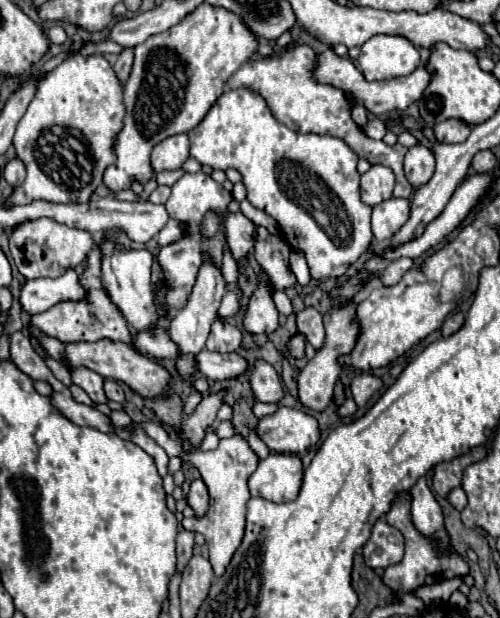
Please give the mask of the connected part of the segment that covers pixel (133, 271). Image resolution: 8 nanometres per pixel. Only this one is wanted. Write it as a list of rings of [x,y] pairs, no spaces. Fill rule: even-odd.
[[[106,237],[100,239],[100,243],[102,243],[102,253],[104,253],[102,279],[104,279],[104,287],[106,287],[108,295],[112,297],[116,307],[124,313],[130,329],[134,329],[134,331],[154,331],[160,323],[160,315],[158,315],[158,309],[156,309],[154,289],[152,289],[152,281],[150,281],[150,269],[152,269],[152,261],[154,261],[152,255],[148,251],[118,249]]]

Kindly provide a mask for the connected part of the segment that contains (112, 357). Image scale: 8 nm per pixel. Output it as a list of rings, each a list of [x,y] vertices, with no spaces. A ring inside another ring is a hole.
[[[96,341],[96,343],[64,343],[64,359],[70,369],[76,367],[88,367],[96,371],[102,377],[112,377],[116,381],[122,381],[130,385],[132,391],[140,393],[142,397],[160,397],[164,389],[168,387],[168,371],[154,363],[152,359],[140,355],[130,345],[114,343],[114,341]]]

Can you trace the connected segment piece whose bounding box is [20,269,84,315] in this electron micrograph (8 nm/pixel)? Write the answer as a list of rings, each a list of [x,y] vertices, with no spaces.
[[[66,269],[66,273],[56,279],[26,281],[20,293],[20,305],[26,313],[34,315],[50,309],[58,301],[80,297],[84,297],[84,289],[80,289],[78,285],[78,273],[74,269]]]

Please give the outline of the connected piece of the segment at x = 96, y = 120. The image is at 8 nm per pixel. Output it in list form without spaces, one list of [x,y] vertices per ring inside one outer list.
[[[74,55],[58,65],[48,77],[44,77],[36,95],[30,101],[24,117],[20,119],[14,135],[14,149],[18,159],[26,165],[26,181],[24,185],[14,189],[12,203],[26,205],[34,199],[44,199],[52,203],[84,203],[92,197],[94,189],[102,183],[104,169],[114,161],[112,141],[120,131],[124,117],[122,103],[122,85],[114,75],[110,63],[100,55]]]

